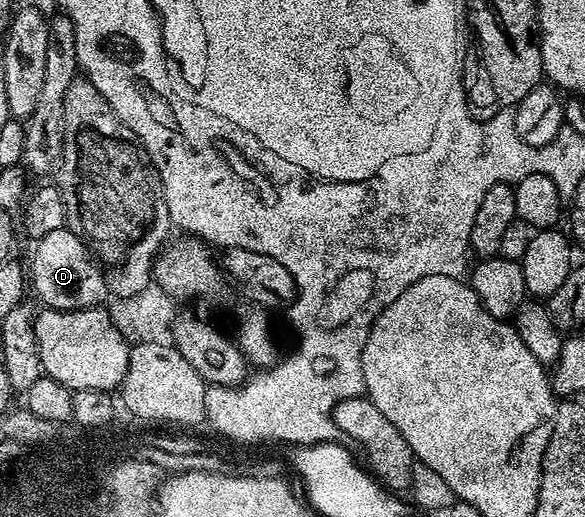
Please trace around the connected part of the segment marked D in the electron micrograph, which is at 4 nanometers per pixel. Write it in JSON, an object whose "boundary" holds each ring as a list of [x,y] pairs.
{"boundary":[[[66,228],[49,232],[49,236],[34,243],[35,255],[29,266],[29,282],[35,285],[35,294],[44,307],[52,310],[94,310],[109,298],[107,279],[87,243]]]}

